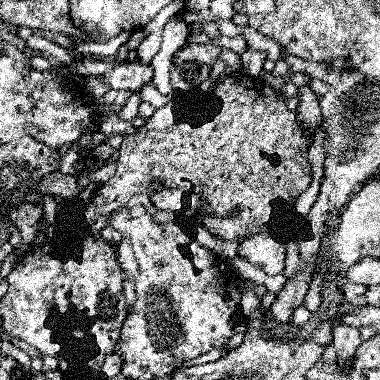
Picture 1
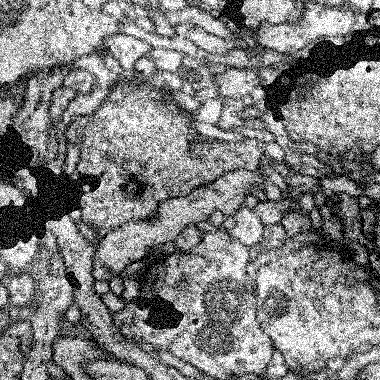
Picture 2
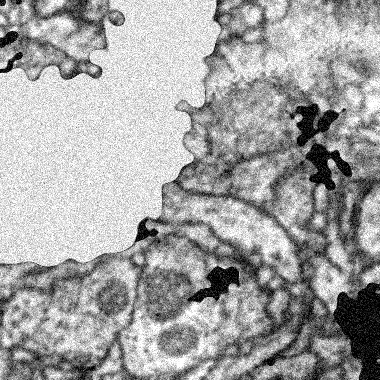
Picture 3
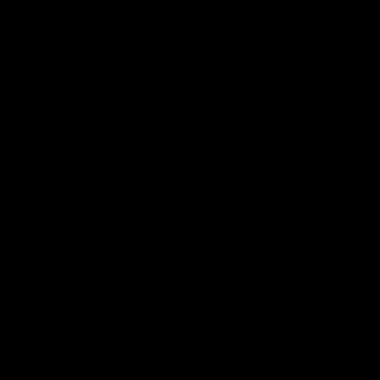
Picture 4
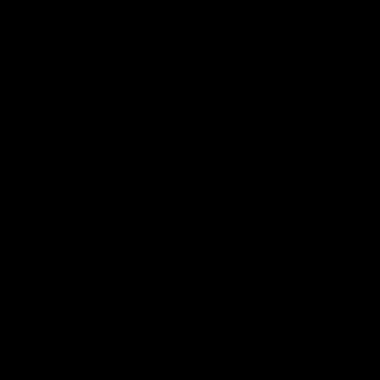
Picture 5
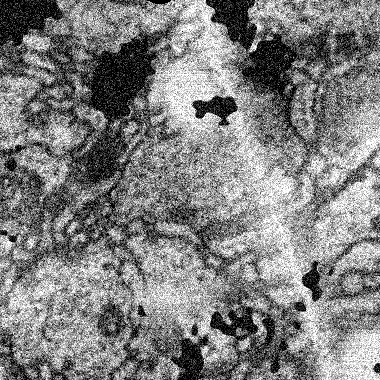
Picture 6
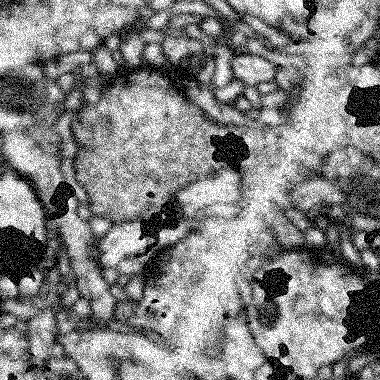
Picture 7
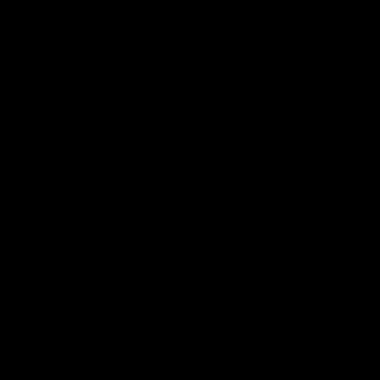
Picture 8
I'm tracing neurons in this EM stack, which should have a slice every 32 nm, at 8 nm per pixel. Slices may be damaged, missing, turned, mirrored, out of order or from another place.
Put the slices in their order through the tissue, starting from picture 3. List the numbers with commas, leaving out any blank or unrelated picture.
3, 2, 7, 1, 6

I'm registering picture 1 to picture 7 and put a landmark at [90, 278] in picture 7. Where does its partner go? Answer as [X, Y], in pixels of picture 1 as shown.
[294, 287]

